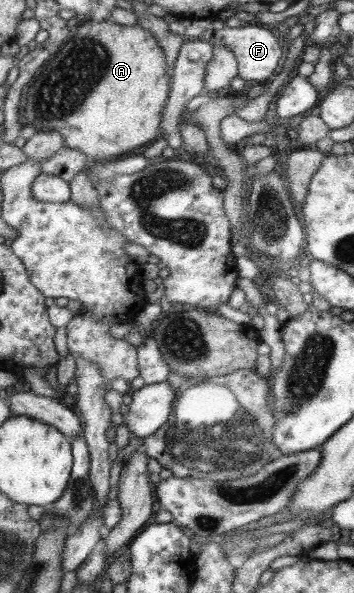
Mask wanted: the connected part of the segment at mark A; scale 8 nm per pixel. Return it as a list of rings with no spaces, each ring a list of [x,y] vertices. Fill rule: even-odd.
[[[113,20],[80,23],[62,47],[39,70],[27,87],[23,127],[33,125],[37,132],[55,130],[63,137],[64,149],[77,149],[94,163],[117,161],[139,147],[155,143],[161,135],[162,109],[170,94],[171,72],[158,39],[138,24],[125,26]]]

